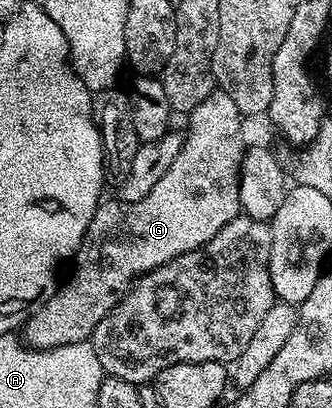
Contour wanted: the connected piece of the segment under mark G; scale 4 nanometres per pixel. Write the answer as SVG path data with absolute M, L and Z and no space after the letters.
M222 91L208 95L186 118L187 129L181 151L169 163L169 171L157 179L153 191L140 201L104 200L96 209L89 227L85 231L83 241L75 251L70 262L71 274L62 278L55 294L32 313L31 318L21 327L21 337L32 349L52 349L62 345L84 343L91 333L109 315L109 311L127 294L132 283L142 273L164 265L169 259L183 255L193 249L199 249L241 213L239 207L239 168L243 162L245 144L243 145L243 121L237 115L233 99Z

